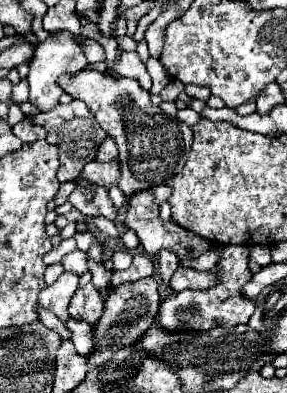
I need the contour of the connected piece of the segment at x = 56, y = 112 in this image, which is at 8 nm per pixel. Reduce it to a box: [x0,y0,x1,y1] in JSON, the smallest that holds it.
[28,101,104,183]

